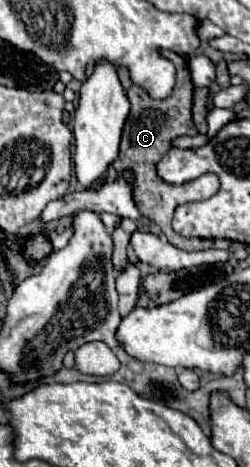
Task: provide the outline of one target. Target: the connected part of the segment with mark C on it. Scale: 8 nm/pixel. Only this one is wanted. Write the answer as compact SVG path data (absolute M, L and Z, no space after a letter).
M163 51L163 55L167 59L171 59L177 67L175 91L165 101L151 99L137 85L133 85L127 91L127 97L131 101L131 111L129 111L129 117L125 121L125 127L123 127L121 151L119 151L119 157L115 159L113 167L117 169L117 173L123 173L123 171L133 173L131 185L133 185L133 201L135 201L137 209L141 211L141 215L145 215L147 219L151 219L153 223L157 223L161 227L161 231L169 239L169 243L173 243L175 247L187 249L187 251L201 251L201 249L209 249L213 245L213 241L211 239L185 239L185 237L181 237L179 233L175 233L171 229L171 217L173 217L173 211L175 211L177 205L183 205L183 203L189 203L189 201L209 199L217 193L217 189L215 187L205 187L207 183L201 183L201 181L189 181L189 183L183 183L183 185L169 185L157 175L157 163L171 149L171 141L175 137L183 137L183 135L197 135L197 129L195 129L193 119L191 119L193 83L191 83L191 73L189 73L187 61L183 57L171 53L171 51Z

